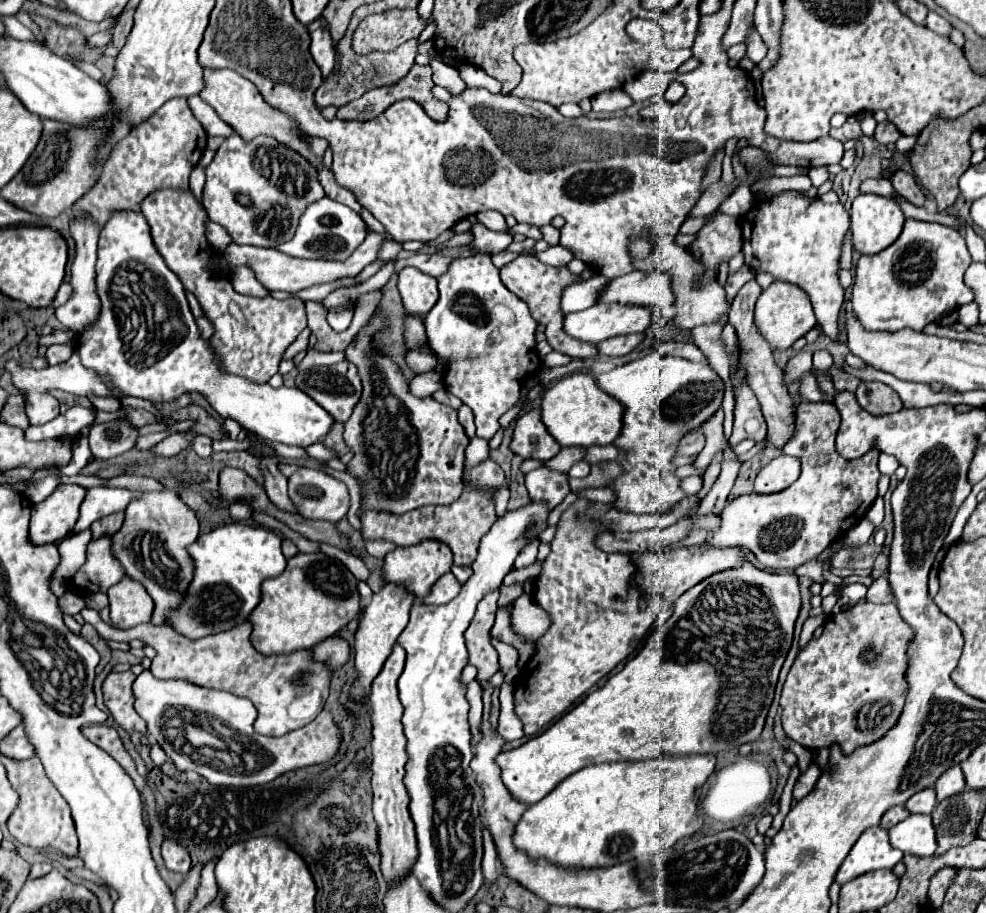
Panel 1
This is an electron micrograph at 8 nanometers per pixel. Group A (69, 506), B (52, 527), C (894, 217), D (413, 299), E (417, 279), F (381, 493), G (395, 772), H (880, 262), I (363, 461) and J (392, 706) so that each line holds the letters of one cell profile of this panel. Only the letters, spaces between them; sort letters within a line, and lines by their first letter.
A B
C
D E
F I
G J
H

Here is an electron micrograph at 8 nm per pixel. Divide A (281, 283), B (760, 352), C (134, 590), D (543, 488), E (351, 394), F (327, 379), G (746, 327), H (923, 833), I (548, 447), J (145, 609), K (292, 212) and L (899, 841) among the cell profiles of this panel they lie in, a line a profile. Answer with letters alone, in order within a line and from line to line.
A
B G
C J
D
E F
H L
I
K

